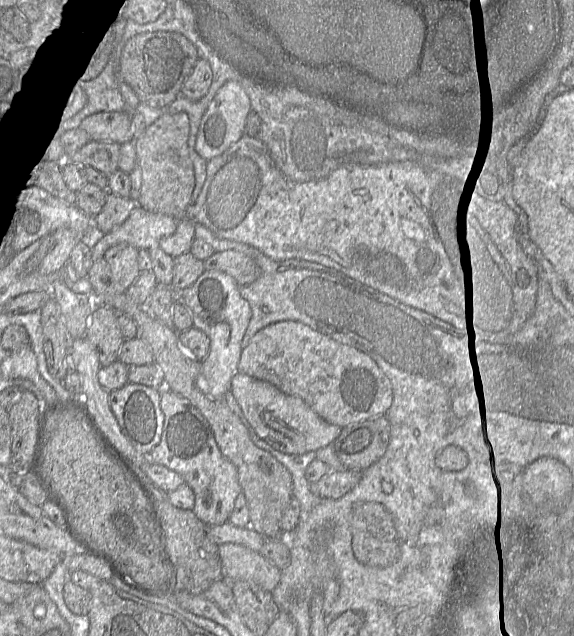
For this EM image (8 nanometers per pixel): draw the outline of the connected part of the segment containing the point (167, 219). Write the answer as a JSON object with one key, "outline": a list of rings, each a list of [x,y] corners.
{"outline":[[[138,206],[131,217],[92,248],[93,261],[103,258],[105,253],[120,243],[128,243],[137,249],[153,249],[161,239],[172,235],[178,225],[173,217],[153,213]]]}

